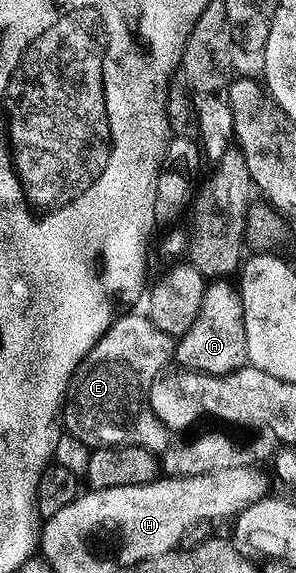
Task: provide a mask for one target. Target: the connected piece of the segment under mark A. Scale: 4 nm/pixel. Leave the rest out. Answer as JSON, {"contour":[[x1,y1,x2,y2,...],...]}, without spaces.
{"contour":[[215,278,204,287,201,310,193,326,178,337,173,348,173,360,179,363,176,365,180,369,215,376,227,375,247,364,243,307,239,301,238,287,230,279]]}

